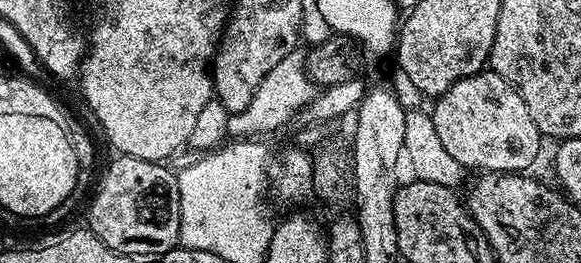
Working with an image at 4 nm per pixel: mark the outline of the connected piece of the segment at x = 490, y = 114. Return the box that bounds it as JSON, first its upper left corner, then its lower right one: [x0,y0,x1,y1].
[432,69,544,174]

